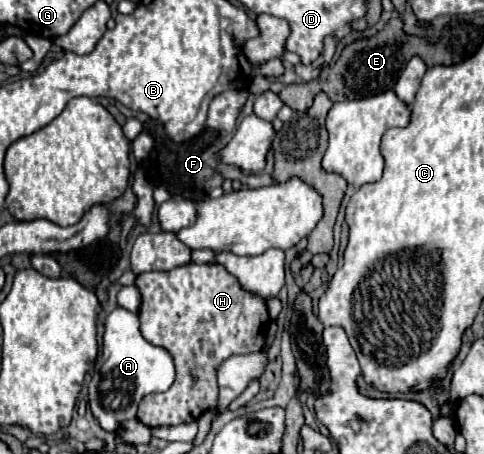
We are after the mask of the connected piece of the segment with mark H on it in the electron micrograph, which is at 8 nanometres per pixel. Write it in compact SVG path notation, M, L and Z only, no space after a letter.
M184 264L168 272L144 272L136 278L142 304L138 310L142 336L166 348L176 364L176 380L166 392L144 396L138 420L146 426L194 422L218 402L216 368L234 354L260 352L266 342L266 302L246 292L220 264Z

